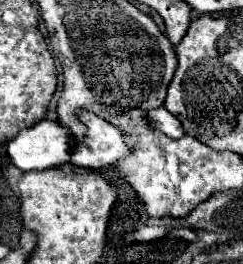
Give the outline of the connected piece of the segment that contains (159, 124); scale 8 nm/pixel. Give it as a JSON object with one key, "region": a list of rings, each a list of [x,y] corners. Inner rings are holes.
{"region":[[[157,107],[157,109],[147,111],[147,121],[149,121],[149,125],[151,125],[153,129],[165,133],[165,135],[171,137],[171,139],[179,139],[179,137],[185,135],[185,133],[183,133],[183,127],[181,127],[181,123],[179,123],[179,119],[177,119],[175,115],[171,115],[165,107]]]}

